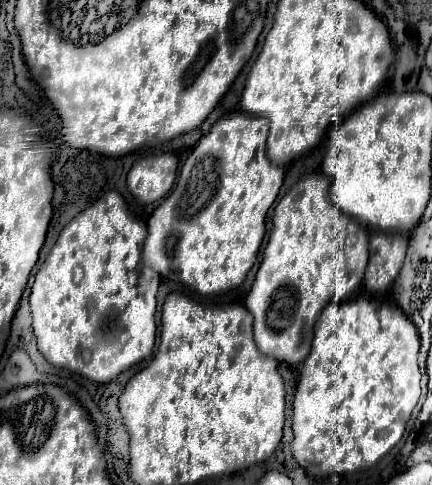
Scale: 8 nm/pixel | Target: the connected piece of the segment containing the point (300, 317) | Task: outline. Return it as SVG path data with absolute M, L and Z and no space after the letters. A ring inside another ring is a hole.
M307 177L301 179L275 207L273 231L269 243L263 251L263 263L257 271L255 283L245 299L247 309L253 313L255 343L261 353L275 357L283 363L297 365L305 361L313 341L313 327L319 313L335 297L349 297L363 281L367 265L367 231L365 225L357 223L353 217L347 217L337 209L337 203L329 191L329 177Z

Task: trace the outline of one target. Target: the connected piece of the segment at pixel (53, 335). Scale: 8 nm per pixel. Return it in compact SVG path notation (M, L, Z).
M117 191L105 193L105 197L81 211L61 231L55 247L35 275L29 299L37 347L51 365L75 371L95 383L109 383L131 365L151 357L157 333L157 289L149 289L139 283L141 247L145 237L147 225L129 217L129 211L121 201L121 193Z

